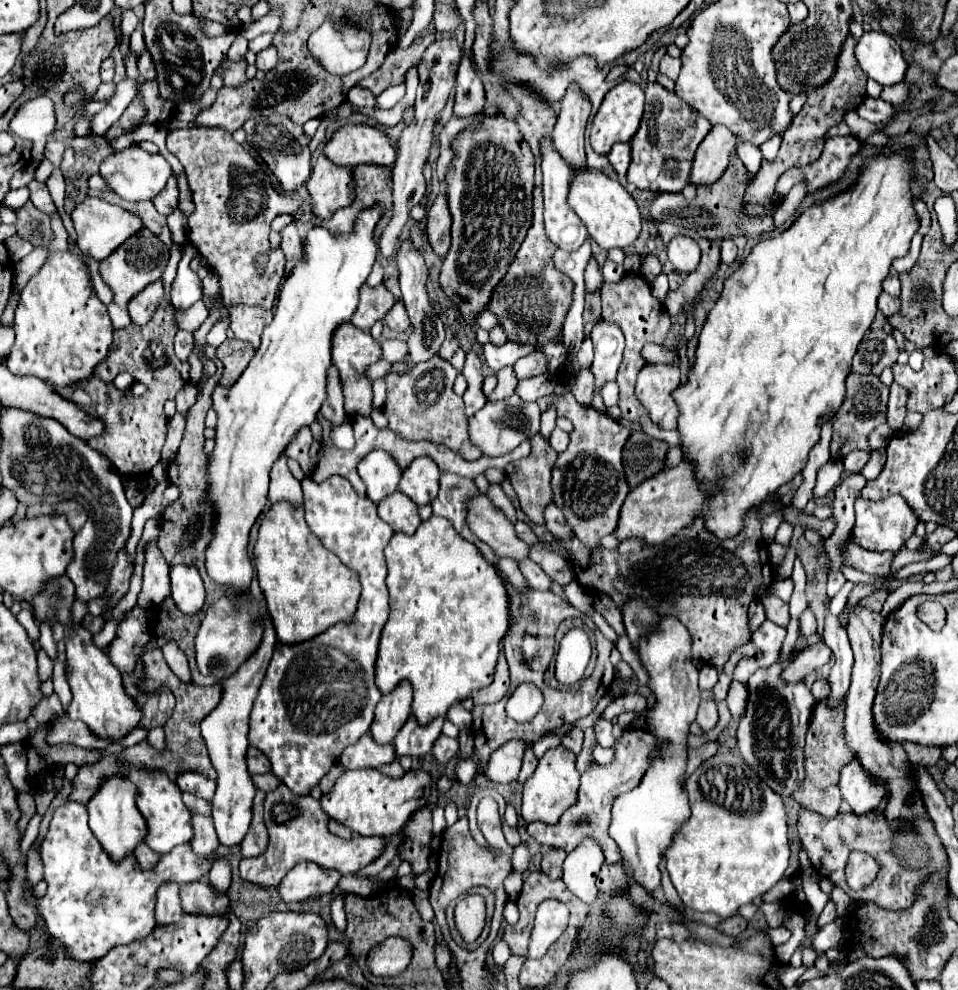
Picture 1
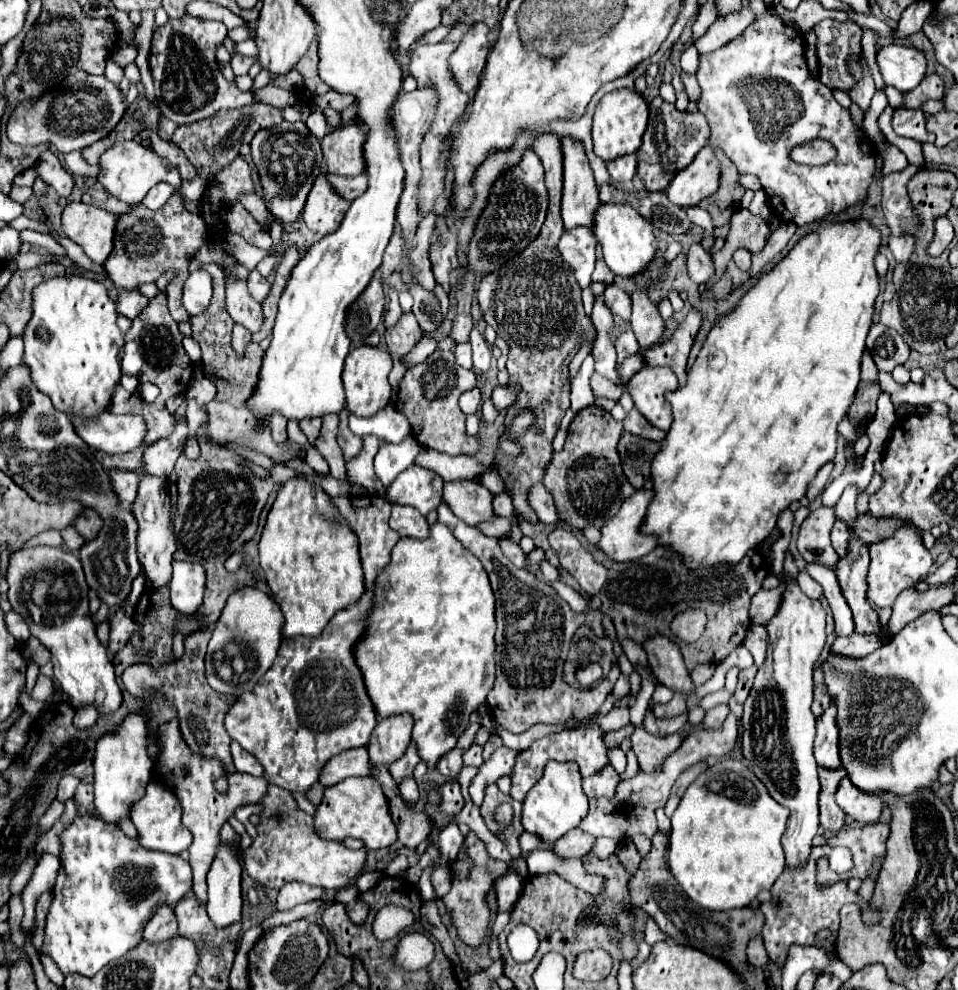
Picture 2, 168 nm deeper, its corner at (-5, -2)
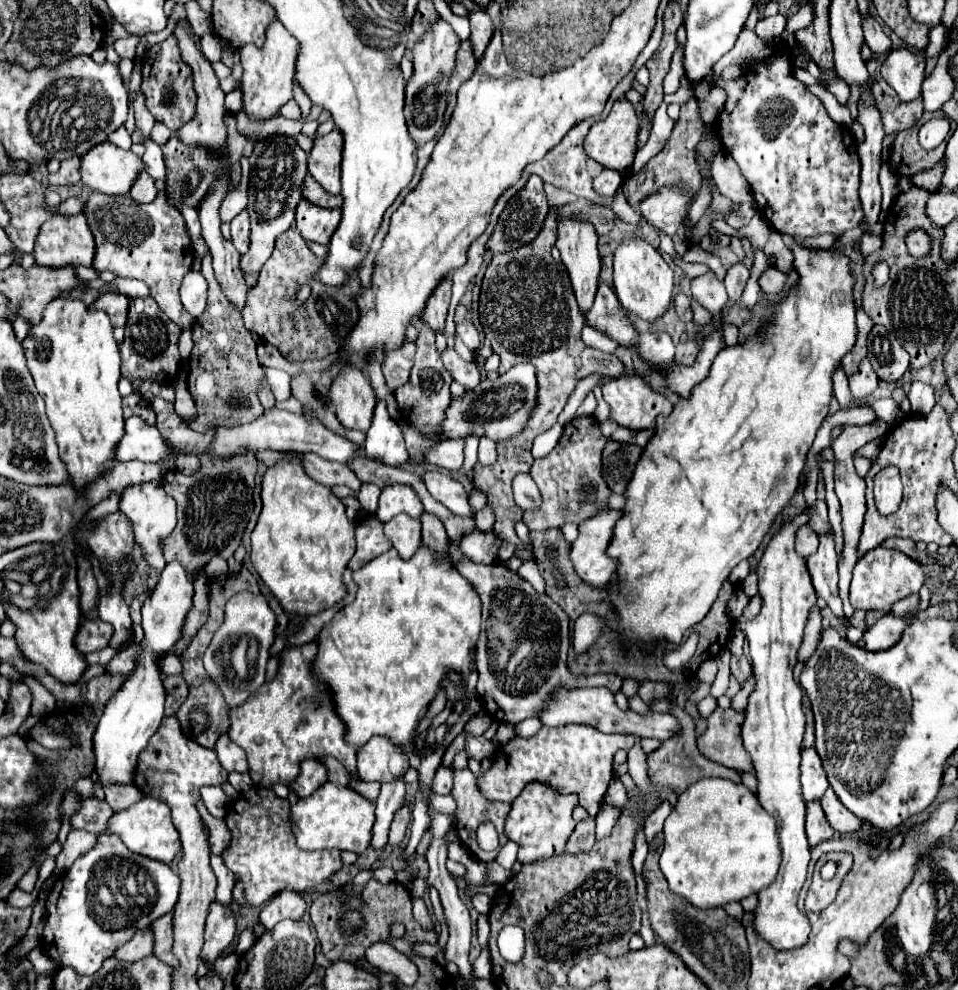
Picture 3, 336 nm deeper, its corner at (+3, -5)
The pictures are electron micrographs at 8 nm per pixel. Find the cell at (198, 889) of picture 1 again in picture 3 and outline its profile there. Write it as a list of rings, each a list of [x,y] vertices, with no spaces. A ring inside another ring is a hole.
[[[171,912],[161,916],[161,920],[155,920],[151,926],[155,932],[153,954],[167,964],[177,964],[177,958],[173,956],[173,916]]]

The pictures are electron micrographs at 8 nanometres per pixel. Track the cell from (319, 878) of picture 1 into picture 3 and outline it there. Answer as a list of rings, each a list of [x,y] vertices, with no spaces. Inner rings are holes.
[[[279,892],[273,900],[269,900],[269,904],[265,904],[259,920],[267,930],[271,930],[275,924],[279,924],[285,918],[301,920],[305,908],[307,904],[299,892]]]

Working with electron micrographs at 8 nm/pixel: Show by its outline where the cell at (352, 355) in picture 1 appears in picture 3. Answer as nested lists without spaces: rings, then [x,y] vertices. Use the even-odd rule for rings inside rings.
[[[345,364],[331,384],[331,404],[345,428],[367,432],[377,404],[377,394],[361,368]]]

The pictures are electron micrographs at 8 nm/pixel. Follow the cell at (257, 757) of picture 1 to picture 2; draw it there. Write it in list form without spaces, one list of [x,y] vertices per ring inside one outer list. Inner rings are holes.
[[[231,741],[231,753],[233,753],[233,763],[235,763],[237,773],[249,773],[253,777],[263,777],[261,763],[251,753],[245,753],[245,749],[237,745],[237,741]]]

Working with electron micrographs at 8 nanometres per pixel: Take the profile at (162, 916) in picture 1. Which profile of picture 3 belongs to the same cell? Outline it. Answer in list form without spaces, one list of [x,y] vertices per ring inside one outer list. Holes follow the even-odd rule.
[[[149,926],[149,928],[145,928],[145,932],[137,932],[133,936],[133,940],[123,944],[115,952],[115,958],[127,960],[127,962],[135,962],[135,960],[141,960],[141,958],[149,956],[151,952],[153,952],[153,930]]]

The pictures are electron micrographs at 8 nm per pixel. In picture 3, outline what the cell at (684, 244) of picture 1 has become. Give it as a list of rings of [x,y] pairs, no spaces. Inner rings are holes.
[[[707,272],[691,280],[691,296],[709,312],[719,312],[721,306],[728,301],[723,282],[719,282],[713,272]]]

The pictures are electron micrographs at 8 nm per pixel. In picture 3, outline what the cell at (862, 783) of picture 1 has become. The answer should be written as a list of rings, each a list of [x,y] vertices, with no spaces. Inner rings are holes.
[[[827,788],[825,796],[821,798],[821,804],[823,804],[823,812],[829,820],[829,824],[839,832],[839,834],[855,834],[861,826],[863,826],[863,820],[857,820],[857,816],[853,816],[843,804],[841,800],[837,800],[837,794]]]

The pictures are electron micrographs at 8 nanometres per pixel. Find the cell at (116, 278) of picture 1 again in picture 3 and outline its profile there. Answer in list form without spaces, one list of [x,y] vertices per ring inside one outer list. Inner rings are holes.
[[[161,190],[157,198],[149,204],[137,204],[131,196],[91,194],[87,198],[83,214],[87,216],[97,244],[93,268],[109,270],[115,276],[123,278],[143,280],[149,286],[151,297],[155,299],[159,308],[181,330],[189,328],[195,320],[185,312],[183,304],[179,302],[179,286],[183,276],[191,270],[193,244],[189,232],[185,230],[185,220],[181,212],[173,208],[173,204],[169,204],[165,190]]]

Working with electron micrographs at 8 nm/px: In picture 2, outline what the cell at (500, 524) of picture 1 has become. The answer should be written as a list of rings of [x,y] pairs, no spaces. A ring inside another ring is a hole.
[[[475,479],[447,481],[443,485],[443,501],[461,521],[471,527],[479,525],[489,517],[495,517],[491,505],[493,495]]]

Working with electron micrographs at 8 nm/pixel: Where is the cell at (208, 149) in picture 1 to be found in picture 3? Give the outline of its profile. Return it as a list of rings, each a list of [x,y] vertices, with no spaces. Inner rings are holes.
[[[243,210],[231,222],[231,236],[233,236],[233,246],[239,250],[240,254],[245,254],[249,250],[249,214]]]

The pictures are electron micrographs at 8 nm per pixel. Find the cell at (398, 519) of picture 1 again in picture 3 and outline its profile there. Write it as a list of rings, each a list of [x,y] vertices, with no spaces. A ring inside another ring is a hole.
[[[397,514],[385,524],[385,536],[391,540],[393,548],[397,548],[399,556],[407,560],[421,544],[421,522],[411,516]]]

